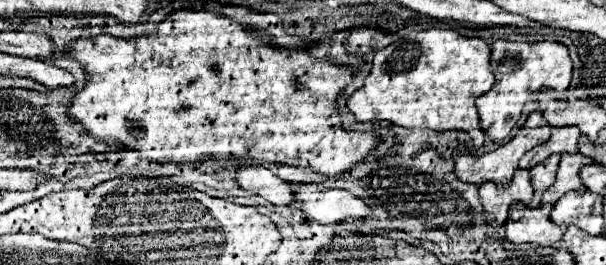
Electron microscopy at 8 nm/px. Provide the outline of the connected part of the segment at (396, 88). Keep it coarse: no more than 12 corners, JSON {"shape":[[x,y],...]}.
{"shape":[[413,31],[373,57],[347,107],[481,147],[491,45]]}

